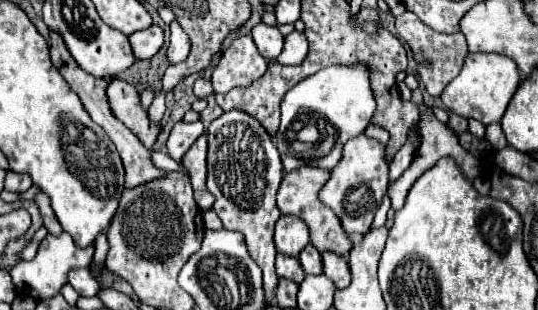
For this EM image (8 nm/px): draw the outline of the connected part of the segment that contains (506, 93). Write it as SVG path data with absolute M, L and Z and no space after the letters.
M468 53L462 71L450 81L450 85L442 93L442 103L462 117L474 117L482 125L490 125L502 119L518 83L520 73L510 57L498 53Z

